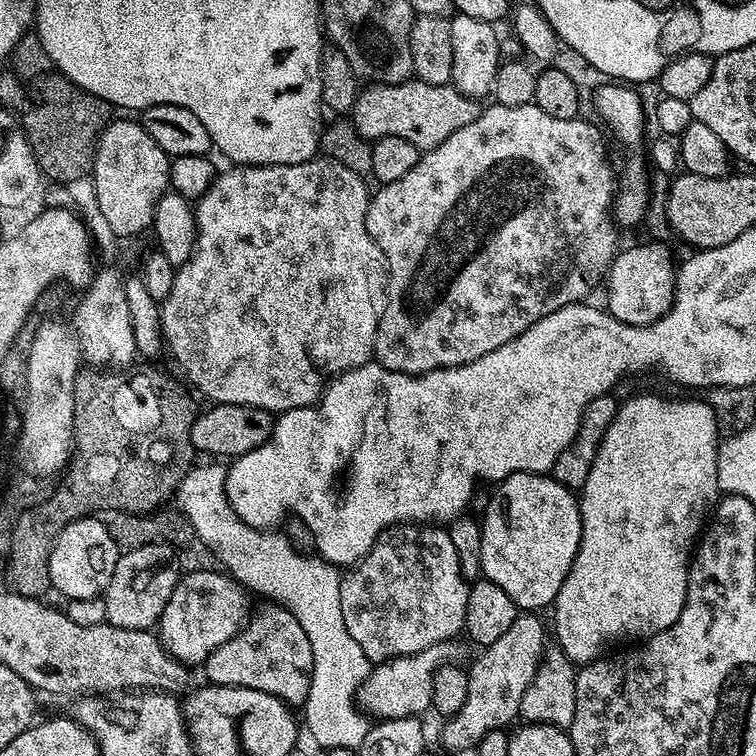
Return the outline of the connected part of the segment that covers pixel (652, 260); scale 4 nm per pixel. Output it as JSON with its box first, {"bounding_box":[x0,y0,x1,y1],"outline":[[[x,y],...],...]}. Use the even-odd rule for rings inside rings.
{"bounding_box":[606,242,676,324],"outline":[[[643,242],[633,248],[617,251],[612,267],[606,273],[608,280],[608,304],[606,310],[618,322],[623,324],[653,324],[672,304],[672,289],[676,285],[676,268],[672,264],[672,256],[667,252],[663,243]]]}

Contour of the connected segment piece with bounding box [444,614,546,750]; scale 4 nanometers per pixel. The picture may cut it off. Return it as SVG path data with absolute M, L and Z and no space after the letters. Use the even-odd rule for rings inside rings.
M536 614L517 615L516 621L498 638L498 642L487 645L484 652L472 668L467 669L468 689L466 702L462 710L447 717L444 728L444 744L448 748L475 749L490 730L504 730L508 723L520 715L522 694L526 694L526 686L534 678L540 661L544 658L546 643L544 644L544 624Z

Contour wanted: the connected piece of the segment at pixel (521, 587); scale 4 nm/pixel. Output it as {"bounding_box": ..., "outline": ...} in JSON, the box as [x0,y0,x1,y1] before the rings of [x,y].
{"bounding_box":[480,472,582,610],"outline":[[[519,472],[518,474],[510,474],[507,478],[499,481],[491,489],[489,505],[485,508],[482,517],[480,529],[482,530],[482,570],[484,571],[483,579],[494,582],[494,586],[498,586],[502,590],[506,590],[506,594],[510,594],[510,598],[520,610],[540,610],[536,608],[544,608],[553,603],[558,594],[558,590],[562,590],[562,582],[566,578],[566,574],[570,574],[570,566],[574,562],[574,558],[578,552],[580,539],[582,538],[582,514],[580,513],[580,501],[577,493],[573,489],[562,486],[562,482],[552,479],[551,475],[541,474],[539,472]]]}

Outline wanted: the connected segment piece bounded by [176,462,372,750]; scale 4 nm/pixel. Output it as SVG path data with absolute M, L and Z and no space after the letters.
M208 462L206 466L194 466L186 474L177 488L176 506L193 526L194 535L202 540L222 562L221 567L232 577L239 581L244 588L255 595L262 594L273 603L280 603L288 608L295 616L295 620L306 631L313 651L314 673L311 675L310 691L306 702L302 705L304 712L304 728L312 734L317 747L327 750L329 748L355 748L359 749L365 740L370 727L367 715L356 705L356 695L360 684L369 676L372 662L366 658L362 646L355 642L346 629L346 622L342 617L341 602L341 571L327 560L311 554L308 556L292 548L289 540L274 530L261 530L252 528L249 524L238 518L236 511L229 506L228 495L225 494L225 478L227 469L218 462Z

